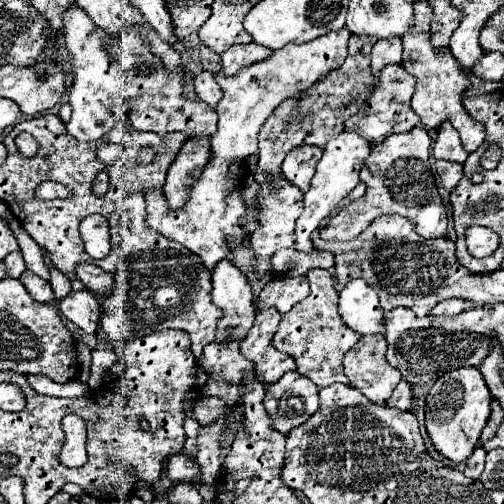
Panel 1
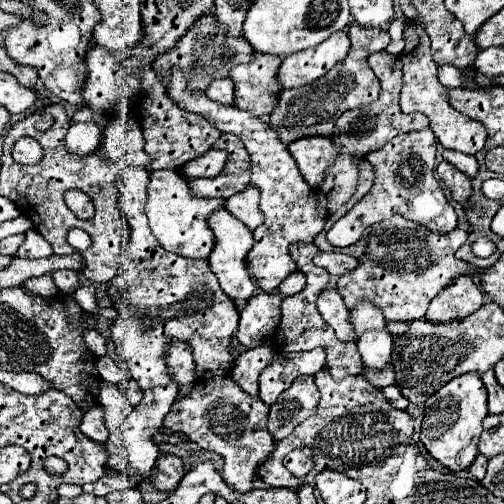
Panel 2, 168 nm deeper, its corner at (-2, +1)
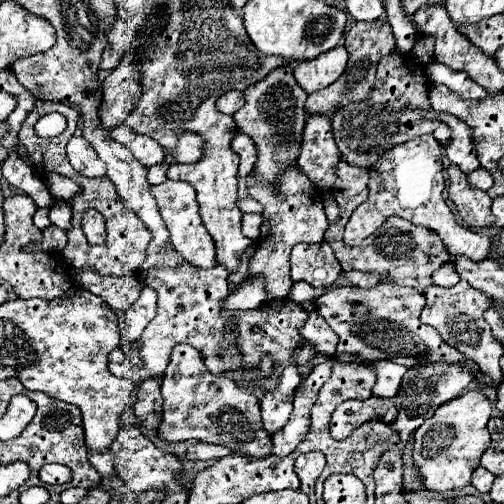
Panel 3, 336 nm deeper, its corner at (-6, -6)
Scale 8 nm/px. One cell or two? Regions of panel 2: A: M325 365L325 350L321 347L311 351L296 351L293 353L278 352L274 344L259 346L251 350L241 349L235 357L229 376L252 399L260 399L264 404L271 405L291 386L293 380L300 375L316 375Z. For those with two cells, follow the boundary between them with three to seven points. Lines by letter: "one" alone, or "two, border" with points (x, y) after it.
A: two, border (277, 351), (271, 361), (259, 373), (259, 398)

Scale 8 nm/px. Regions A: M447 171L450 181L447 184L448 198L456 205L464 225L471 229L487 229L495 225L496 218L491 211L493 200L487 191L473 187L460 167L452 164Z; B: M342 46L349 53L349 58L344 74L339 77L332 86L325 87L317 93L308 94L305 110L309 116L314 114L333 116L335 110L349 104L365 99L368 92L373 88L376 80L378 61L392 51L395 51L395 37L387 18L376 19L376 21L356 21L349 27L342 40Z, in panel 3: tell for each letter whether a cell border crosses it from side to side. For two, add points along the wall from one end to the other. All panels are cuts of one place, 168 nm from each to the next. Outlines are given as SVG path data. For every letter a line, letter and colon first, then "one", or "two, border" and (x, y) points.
A: one
B: one

